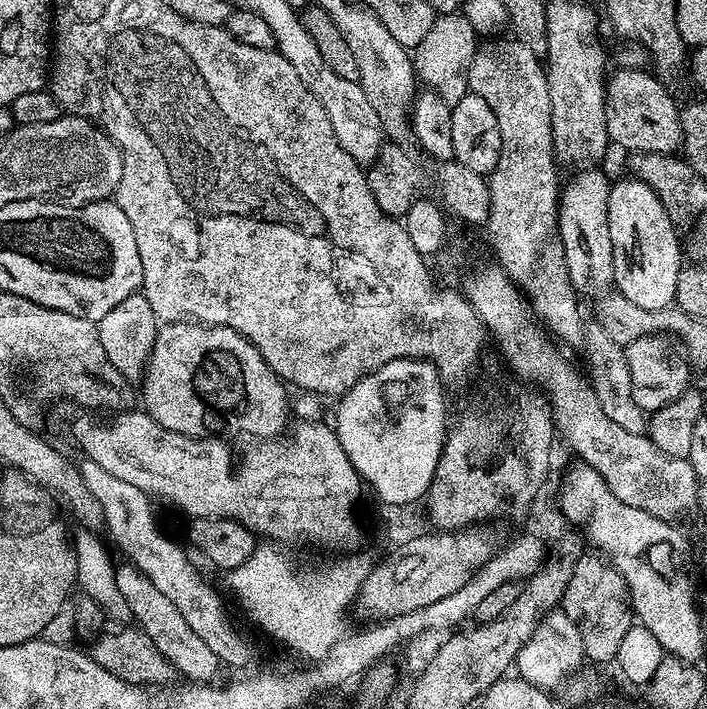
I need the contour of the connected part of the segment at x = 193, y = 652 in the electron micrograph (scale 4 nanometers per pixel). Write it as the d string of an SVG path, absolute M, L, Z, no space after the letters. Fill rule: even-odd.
M135 566L127 567L116 568L117 586L128 604L131 615L139 621L137 622L139 627L156 644L156 648L168 659L179 675L184 674L192 678L195 683L215 683L214 680L222 669L220 659L194 633L186 618L178 614L178 606L174 606L174 602L170 602L170 598L166 598L166 594L162 594L158 586L150 582L150 578L141 575L139 568Z

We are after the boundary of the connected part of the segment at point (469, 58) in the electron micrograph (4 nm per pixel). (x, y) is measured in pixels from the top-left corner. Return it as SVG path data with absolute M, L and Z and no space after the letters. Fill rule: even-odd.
M459 11L437 15L434 26L426 38L422 38L414 49L414 63L416 75L424 80L429 89L435 92L449 106L457 104L461 98L469 95L468 71L474 62L474 54L478 47L478 37L474 26L470 26L468 19Z

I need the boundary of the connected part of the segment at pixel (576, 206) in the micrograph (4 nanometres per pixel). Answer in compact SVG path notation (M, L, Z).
M585 167L581 171L584 173L573 184L565 183L558 205L558 235L564 247L564 257L570 274L570 282L581 297L593 296L593 298L599 297L613 287L612 275L614 274L614 254L610 242L610 222L608 221L610 180L607 180L596 168L599 167Z

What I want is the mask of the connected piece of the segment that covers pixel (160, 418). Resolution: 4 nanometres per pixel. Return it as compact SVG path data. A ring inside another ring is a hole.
M187 319L168 322L156 333L148 366L142 377L144 404L147 413L166 430L183 436L208 438L220 434L224 427L232 432L245 432L252 438L276 438L288 424L288 392L262 354L242 334L215 324L189 322Z

